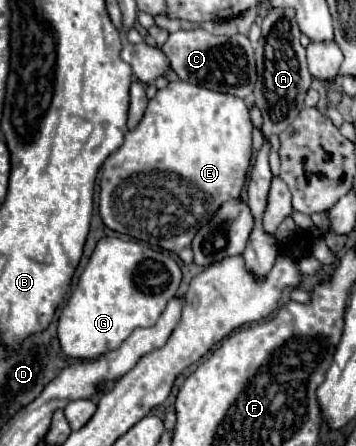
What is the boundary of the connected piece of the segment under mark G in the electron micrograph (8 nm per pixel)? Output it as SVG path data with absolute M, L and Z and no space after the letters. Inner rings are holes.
M103 237L61 311L57 329L61 347L65 347L69 357L83 361L117 349L133 329L157 323L167 301L177 293L179 283L181 269L169 253L155 251L137 241Z

